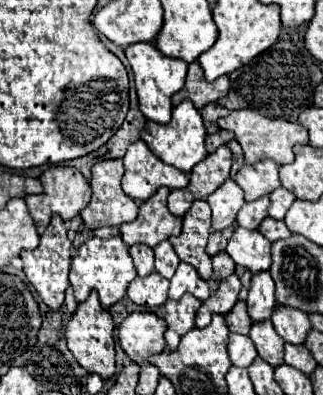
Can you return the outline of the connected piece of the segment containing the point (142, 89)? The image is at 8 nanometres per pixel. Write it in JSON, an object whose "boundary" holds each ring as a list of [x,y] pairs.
{"boundary":[[[134,43],[134,45],[126,47],[124,51],[126,51],[126,59],[134,71],[134,83],[136,83],[136,93],[138,93],[138,101],[140,101],[140,111],[144,113],[144,117],[148,121],[162,123],[162,125],[170,123],[172,95],[184,87],[188,65],[182,63],[180,59],[170,59],[170,57],[162,55],[152,43],[140,43],[140,45]]]}

